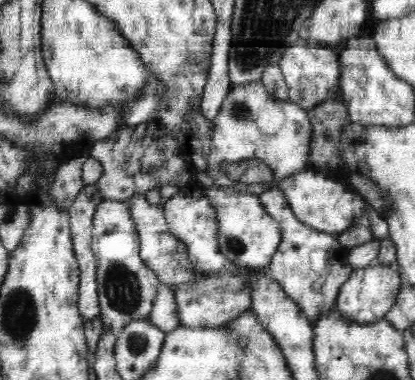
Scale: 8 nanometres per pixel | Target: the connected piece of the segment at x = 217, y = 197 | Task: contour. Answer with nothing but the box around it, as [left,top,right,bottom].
[204,187,280,266]

